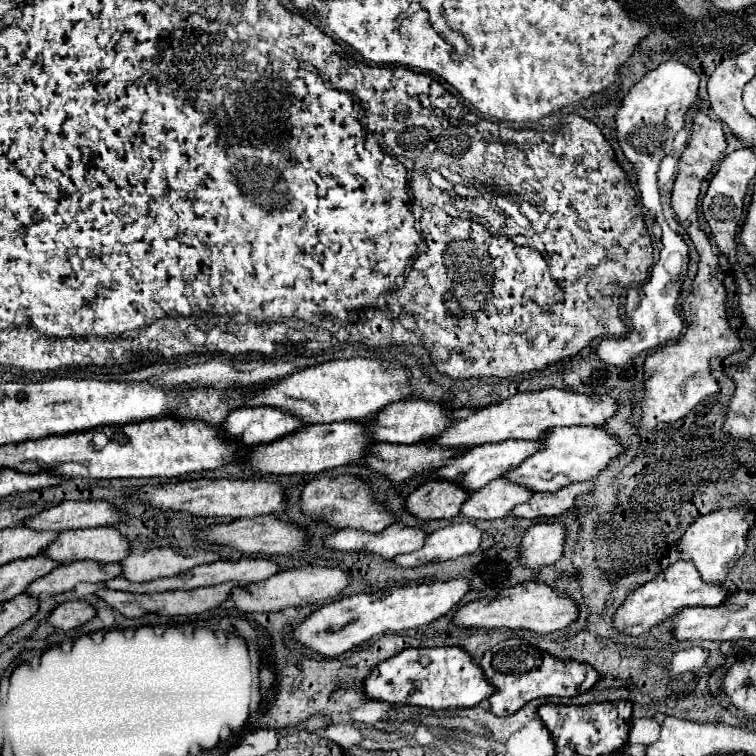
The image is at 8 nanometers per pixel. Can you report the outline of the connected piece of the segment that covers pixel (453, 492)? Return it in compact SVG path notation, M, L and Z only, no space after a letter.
M429 480L419 484L407 498L407 508L421 520L459 516L461 504L469 498L469 490L449 480Z

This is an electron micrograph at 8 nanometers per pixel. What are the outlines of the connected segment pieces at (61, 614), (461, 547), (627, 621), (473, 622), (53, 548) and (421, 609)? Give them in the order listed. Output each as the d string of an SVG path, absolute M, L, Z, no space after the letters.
M65 602L51 612L49 624L53 624L55 628L61 628L61 630L73 630L73 628L89 622L95 614L97 614L95 608L87 602Z
M467 520L453 522L451 526L445 526L429 534L429 540L421 550L411 554L401 554L395 558L395 562L407 568L407 566L423 566L427 562L437 562L437 560L459 558L469 552L475 552L481 544L481 536L483 530L477 528L475 524Z
M679 560L673 566L665 568L665 572L661 572L655 580L643 584L641 588L637 588L627 600L625 604L615 612L613 620L615 620L615 628L619 632L631 634L631 636L639 636L643 632L649 632L655 624L671 618L673 614L677 614L681 608L691 608L691 606L719 606L725 598L729 596L729 590L725 590L719 582L705 582L701 580L699 570L695 568L693 562L689 560Z
M523 582L511 588L505 588L503 598L493 600L475 600L465 604L455 614L455 624L467 626L467 628L487 628L487 630L531 630L539 634L551 634L557 630L565 630L569 624L573 624L579 616L579 606L573 598L559 594L547 584L539 582Z
M115 526L65 530L45 550L45 554L61 564L75 560L121 562L129 554L129 540Z
M457 578L457 580L447 580L447 582L429 582L429 584L395 588L389 592L359 594L361 598L347 596L339 602L333 602L315 610L295 630L295 640L315 652L321 652L323 656L331 656L331 658L341 656L343 652L351 650L353 646L377 634L401 632L401 630L431 624L433 620L445 616L451 608L455 608L469 590L471 590L471 582L467 578Z

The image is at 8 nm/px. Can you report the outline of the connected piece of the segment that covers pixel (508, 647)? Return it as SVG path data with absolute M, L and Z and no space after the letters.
M509 638L497 646L493 646L481 660L481 668L489 682L497 688L489 698L491 712L495 716L509 716L523 708L527 702L545 696L577 696L591 690L599 682L599 672L587 664L577 660L561 660L547 652L541 652L533 644L527 644L521 638Z

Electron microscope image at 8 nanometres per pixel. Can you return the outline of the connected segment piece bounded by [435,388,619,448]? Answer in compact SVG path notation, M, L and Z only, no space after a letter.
M545 388L539 392L515 394L503 402L481 408L469 418L457 420L453 428L435 438L441 446L479 446L485 442L503 442L503 440L543 440L547 432L555 426L603 426L619 410L615 398L611 396L587 396L579 392L569 392L561 388Z

